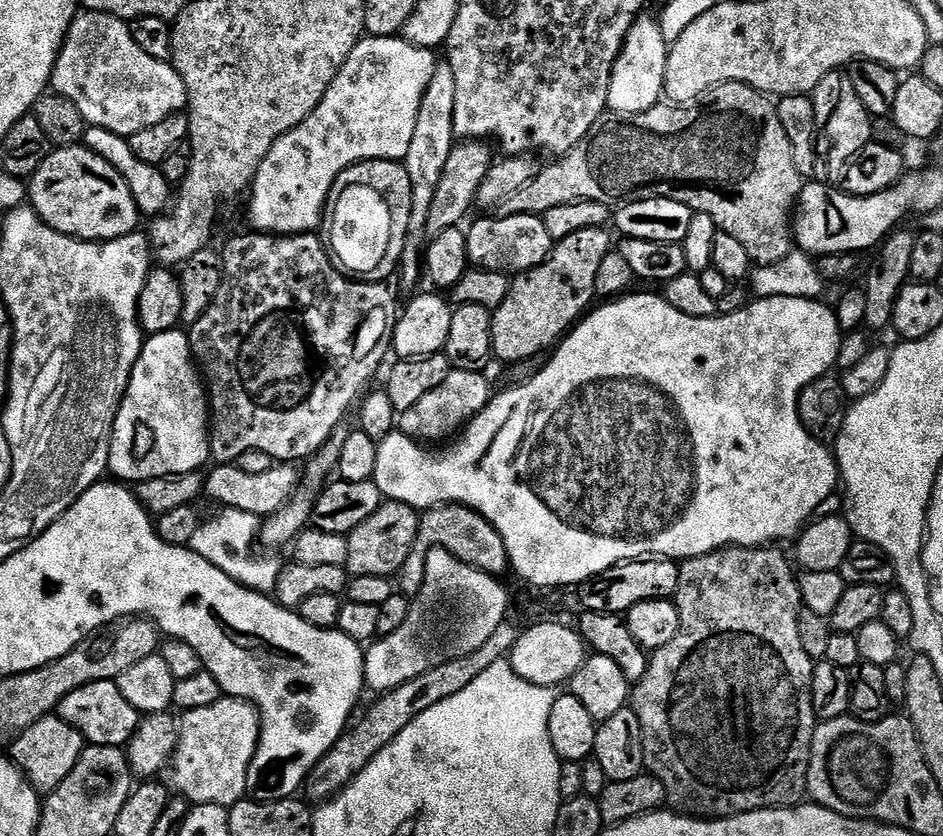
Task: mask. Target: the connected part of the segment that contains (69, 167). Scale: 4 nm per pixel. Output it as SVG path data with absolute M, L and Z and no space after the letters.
M84 145L53 149L30 178L28 200L46 225L84 241L108 241L135 231L140 211L116 168Z

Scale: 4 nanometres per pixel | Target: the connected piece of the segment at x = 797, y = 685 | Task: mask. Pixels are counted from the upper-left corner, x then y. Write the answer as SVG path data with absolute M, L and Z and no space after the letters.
M729 546L683 561L674 597L680 619L678 634L674 634L674 642L651 653L646 674L631 689L630 707L638 714L638 722L642 726L644 767L658 778L658 782L662 782L662 786L668 791L667 803L677 813L693 818L723 818L740 816L744 812L760 812L764 808L795 808L805 799L812 739L818 723L812 705L814 661L806 654L806 650L802 650L802 638L798 638L798 618L802 611L798 576L797 573L792 573L793 565L790 560L788 565L787 558L778 549L776 546Z

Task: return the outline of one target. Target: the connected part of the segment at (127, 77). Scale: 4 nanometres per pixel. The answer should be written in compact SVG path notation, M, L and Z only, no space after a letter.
M84 10L72 21L64 45L56 56L50 88L53 93L74 102L91 127L105 128L125 138L138 130L146 130L146 126L155 126L167 116L183 113L188 106L188 91L171 63L150 58L150 54L134 42L131 27L117 16L105 12Z

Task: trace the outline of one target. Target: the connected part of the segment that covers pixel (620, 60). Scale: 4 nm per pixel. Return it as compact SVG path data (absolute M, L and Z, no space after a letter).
M641 14L636 17L618 58L612 64L608 108L617 116L633 116L650 110L661 103L666 82L666 62L670 45L662 38L659 19L655 15Z

